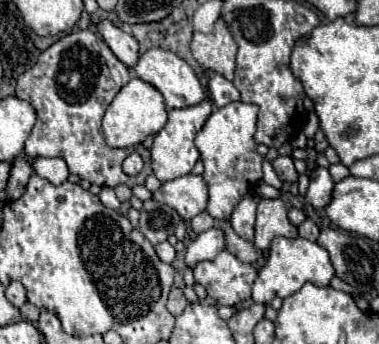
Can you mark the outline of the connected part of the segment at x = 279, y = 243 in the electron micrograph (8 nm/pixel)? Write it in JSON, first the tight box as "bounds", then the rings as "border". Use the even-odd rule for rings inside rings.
{"bounds":[253,238,335,304],"border":[[[273,238],[269,246],[267,262],[259,268],[257,280],[253,284],[253,300],[261,304],[269,304],[275,296],[287,298],[293,292],[299,292],[305,282],[313,282],[317,286],[329,286],[331,278],[335,276],[335,270],[329,260],[329,252],[321,248],[317,242],[305,240],[305,238]]]}

